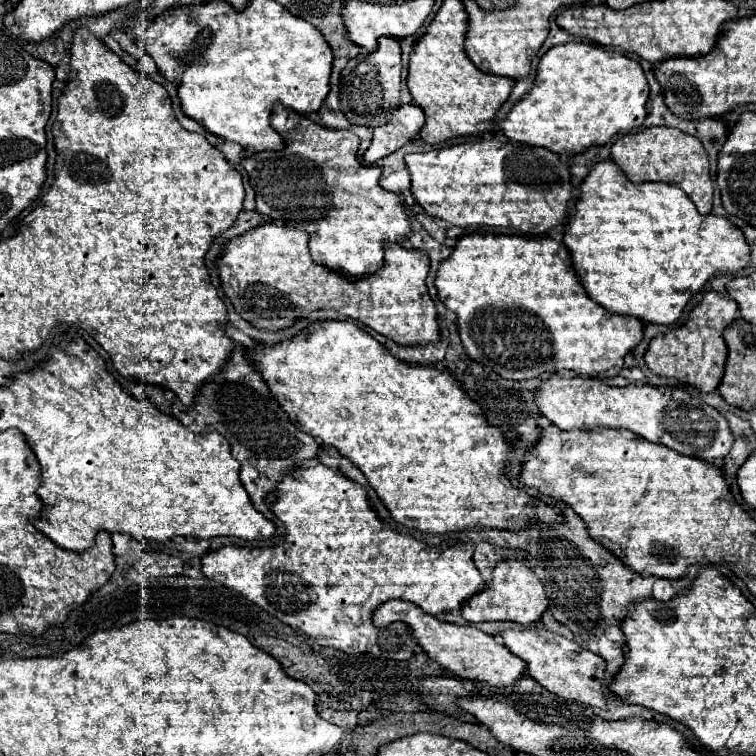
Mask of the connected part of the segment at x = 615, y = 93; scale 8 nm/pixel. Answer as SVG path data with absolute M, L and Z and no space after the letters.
M565 43L551 47L539 61L537 77L533 89L511 109L511 113L503 119L503 133L519 143L545 147L555 153L577 155L587 151L589 147L601 147L611 141L611 137L619 133L629 133L631 129L639 129L647 117L647 101L649 101L649 83L635 59L629 59L615 51L605 51L591 43Z

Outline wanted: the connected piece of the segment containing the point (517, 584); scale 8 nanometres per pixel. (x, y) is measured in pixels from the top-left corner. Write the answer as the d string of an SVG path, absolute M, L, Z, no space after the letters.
M503 561L503 563L499 563L499 567L495 567L491 585L485 591L471 597L461 607L461 615L465 621L471 621L471 623L513 621L519 625L533 625L543 617L547 607L549 607L549 599L545 595L545 587L537 579L537 575L519 561Z

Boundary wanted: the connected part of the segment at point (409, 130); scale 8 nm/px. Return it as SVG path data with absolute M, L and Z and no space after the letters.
M415 103L401 105L395 111L395 115L391 115L389 123L373 129L371 147L365 151L363 159L367 163L375 163L391 155L393 151L401 149L405 143L413 141L423 125L425 125L425 113L419 105Z

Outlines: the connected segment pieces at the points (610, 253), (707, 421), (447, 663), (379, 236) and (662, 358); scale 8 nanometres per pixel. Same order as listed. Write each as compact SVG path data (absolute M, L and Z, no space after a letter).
M601 161L591 167L579 191L577 211L565 229L563 243L571 251L573 265L587 289L587 295L611 313L631 315L655 325L673 325L681 317L685 305L701 293L709 279L737 273L749 265L751 247L743 231L725 217L711 213L701 215L693 201L675 185L633 185L613 161Z
M549 377L535 393L539 411L559 429L591 431L595 427L629 429L647 441L661 443L681 455L701 459L705 463L719 463L735 443L727 419L691 395L681 395L681 389L657 389L647 383L631 383L627 387L609 387L591 377L559 379Z
M387 601L373 613L373 623L379 627L385 627L393 621L407 623L423 651L455 677L485 681L493 687L507 687L527 675L527 665L517 655L513 655L503 643L495 643L493 635L487 635L475 627L459 627L447 621L439 621L437 617L427 615L421 607L407 601Z
M277 105L277 107L273 109L271 125L273 125L273 129L283 137L285 149L283 149L283 151L263 151L263 153L255 153L255 155L251 155L251 157L247 157L247 159L241 161L241 165L245 167L245 171L247 171L247 175L249 175L249 183L251 183L251 187L255 189L257 211L259 211L261 215L271 217L277 225L283 225L283 227L291 225L291 227L295 227L295 229L307 231L307 233L309 233L309 249L311 249L311 257L313 257L315 263L319 263L319 265L323 265L323 267L327 267L327 269L331 269L331 271L337 271L337 273L341 273L341 275L345 275L345 277L349 277L349 279L359 279L359 277L367 277L367 275L377 273L377 271L383 267L383 263L385 263L385 259L383 259L385 245L387 245L387 243L401 243L401 241L405 241L407 235L409 235L409 231L411 231L411 221L409 221L409 217L407 217L407 213L405 213L405 207L403 207L399 195L395 195L395 193L391 193L391 191L387 191L387 189L383 189L383 187L379 185L381 167L379 167L379 165L363 165L363 163L357 159L357 151L359 151L359 143L361 143L361 141L359 141L359 137L357 137L355 133L351 133L351 131L331 131L331 129L327 129L327 127L323 127L323 125L313 123L309 117L303 117L303 115L299 115L299 113L295 113L295 111L287 109L287 107L281 107L281 105Z
M711 291L691 311L685 325L651 339L645 353L647 367L659 377L683 381L687 385L693 385L701 393L713 393L723 379L725 361L727 361L727 345L723 339L723 331L737 319L737 313L739 307L733 299L719 297Z

